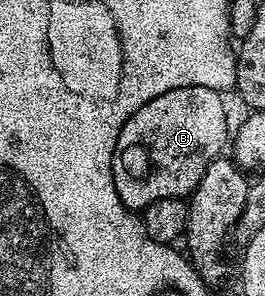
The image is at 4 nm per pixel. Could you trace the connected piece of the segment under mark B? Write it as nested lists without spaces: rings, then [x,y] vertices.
[[[185,86],[177,90],[169,90],[165,94],[161,94],[161,98],[153,98],[149,102],[145,102],[145,106],[141,106],[141,110],[137,110],[137,114],[133,114],[129,118],[129,122],[121,125],[119,136],[113,142],[111,149],[111,182],[117,186],[117,194],[121,198],[121,202],[126,208],[132,210],[142,210],[148,208],[153,202],[157,202],[161,198],[180,198],[190,197],[195,187],[201,182],[201,174],[205,174],[205,170],[215,160],[220,159],[223,143],[228,143],[229,128],[227,132],[227,112],[223,109],[224,97],[217,90],[213,90],[209,86]]]

